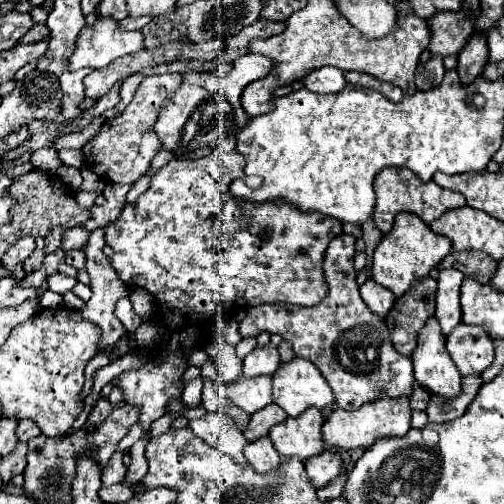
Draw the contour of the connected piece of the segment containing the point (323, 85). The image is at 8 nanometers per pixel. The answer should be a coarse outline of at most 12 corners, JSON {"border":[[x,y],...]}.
{"border":[[323,66],[305,76],[311,92],[339,92],[347,86],[343,72]]}

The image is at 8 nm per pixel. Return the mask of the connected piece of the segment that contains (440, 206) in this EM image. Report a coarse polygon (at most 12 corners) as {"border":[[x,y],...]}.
{"border":[[385,168],[373,220],[387,234],[401,212],[431,224],[465,206],[459,192]]}

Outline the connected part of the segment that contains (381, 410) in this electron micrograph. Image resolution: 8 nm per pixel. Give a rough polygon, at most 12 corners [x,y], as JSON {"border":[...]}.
{"border":[[381,396],[323,424],[329,448],[371,448],[411,428],[407,398]]}

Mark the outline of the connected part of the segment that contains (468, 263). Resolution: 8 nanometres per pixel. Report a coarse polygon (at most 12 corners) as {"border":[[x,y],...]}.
{"border":[[451,252],[437,268],[455,268],[487,284],[497,262],[483,252]]}

